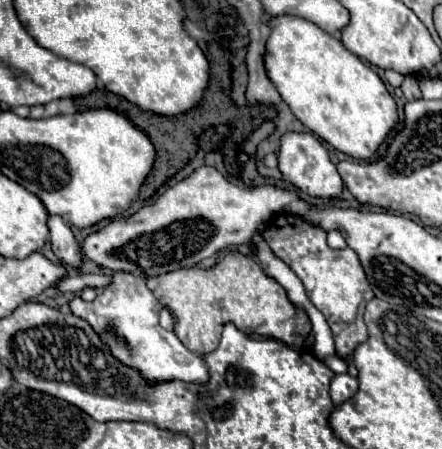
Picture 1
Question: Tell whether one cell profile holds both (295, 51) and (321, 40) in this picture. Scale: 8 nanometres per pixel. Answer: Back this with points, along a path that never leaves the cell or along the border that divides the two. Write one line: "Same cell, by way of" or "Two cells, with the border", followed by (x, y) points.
Same cell, by way of (321, 48)

